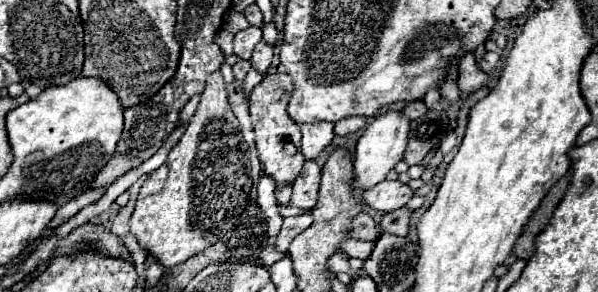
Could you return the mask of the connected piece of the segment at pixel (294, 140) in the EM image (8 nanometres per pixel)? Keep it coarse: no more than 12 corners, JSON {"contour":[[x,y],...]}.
{"contour":[[249,106],[259,162],[277,186],[301,174],[301,130],[275,106]]}

